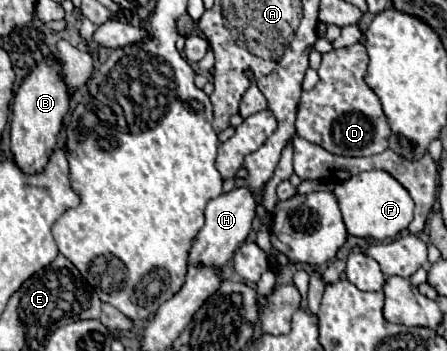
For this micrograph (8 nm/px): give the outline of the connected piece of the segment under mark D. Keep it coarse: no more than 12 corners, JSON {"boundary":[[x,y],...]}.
{"boundary":[[363,44],[323,54],[301,138],[339,156],[387,148]]}

